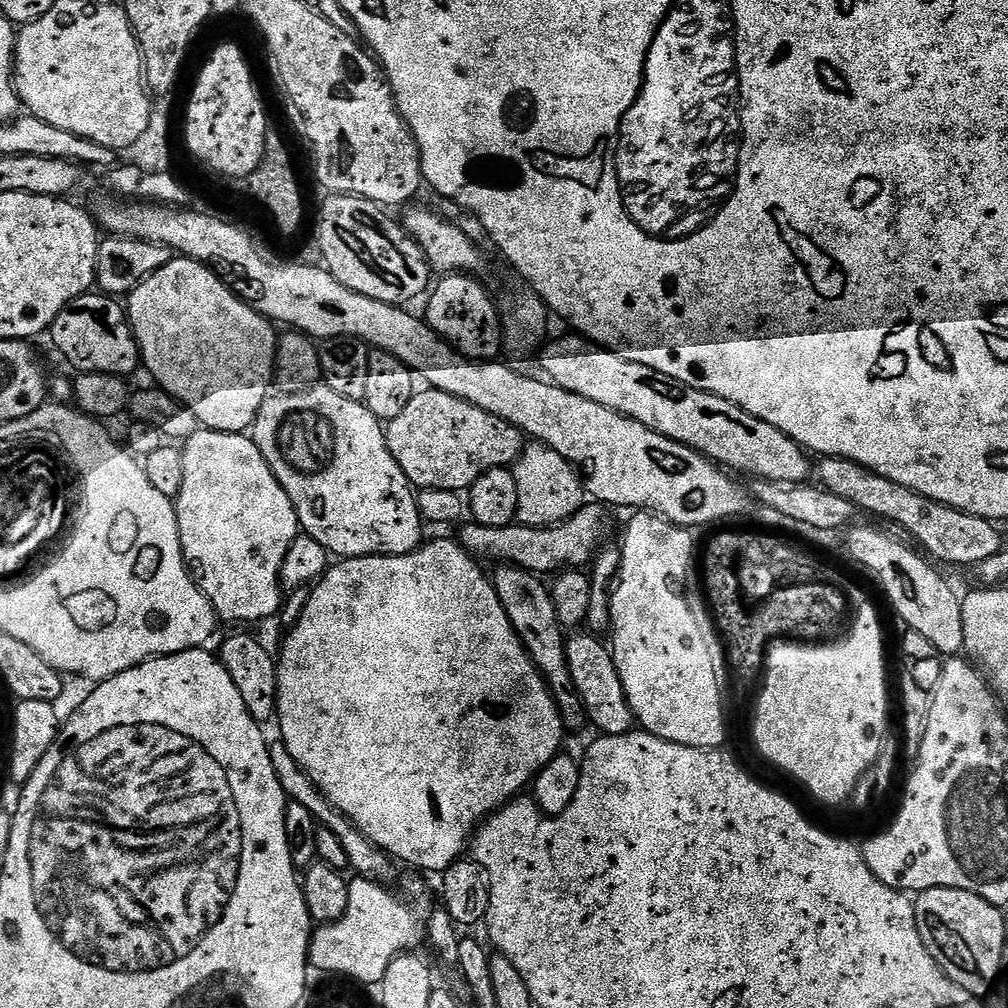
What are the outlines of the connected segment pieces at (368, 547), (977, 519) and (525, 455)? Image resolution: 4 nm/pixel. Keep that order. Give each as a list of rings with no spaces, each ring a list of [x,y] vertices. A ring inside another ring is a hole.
[[[317,382],[303,392],[269,395],[250,426],[253,442],[262,450],[274,478],[286,490],[300,519],[303,535],[322,542],[333,557],[405,556],[425,539],[425,521],[417,504],[417,493],[394,462],[384,437],[385,425],[361,401],[342,398],[333,388]]]
[[[819,457],[814,464],[814,476],[819,487],[830,494],[838,494],[846,498],[846,502],[854,502],[854,506],[861,513],[869,512],[880,520],[889,520],[890,523],[897,524],[905,532],[903,533],[905,537],[913,536],[917,540],[915,543],[933,561],[941,565],[973,566],[984,562],[986,558],[998,555],[1005,547],[1004,540],[996,529],[999,527],[993,521],[974,514],[966,514],[942,502],[934,502],[906,486],[898,486],[898,482],[890,482],[890,478],[882,478],[882,474],[858,462],[850,462],[850,458]]]
[[[529,443],[511,469],[514,482],[518,482],[516,520],[519,523],[529,524],[531,528],[546,528],[569,520],[585,503],[584,486],[572,463],[542,443]]]

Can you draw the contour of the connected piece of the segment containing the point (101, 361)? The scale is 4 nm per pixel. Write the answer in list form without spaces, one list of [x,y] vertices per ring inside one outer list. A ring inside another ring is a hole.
[[[85,294],[72,300],[54,318],[50,337],[56,348],[76,367],[77,373],[97,372],[128,378],[137,367],[141,367],[140,348],[132,325],[128,323],[125,305],[119,299],[103,294]]]

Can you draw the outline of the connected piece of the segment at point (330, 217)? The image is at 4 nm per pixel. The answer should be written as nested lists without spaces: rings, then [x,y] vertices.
[[[332,194],[327,199],[320,208],[316,240],[320,243],[323,267],[342,286],[397,306],[408,306],[412,299],[429,291],[428,259],[399,219],[391,220],[381,205],[361,196]]]

